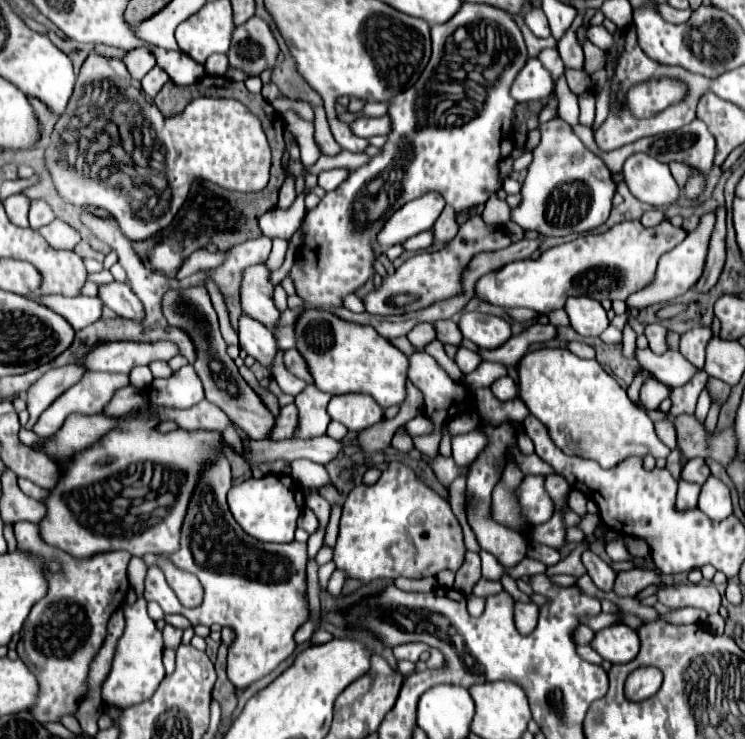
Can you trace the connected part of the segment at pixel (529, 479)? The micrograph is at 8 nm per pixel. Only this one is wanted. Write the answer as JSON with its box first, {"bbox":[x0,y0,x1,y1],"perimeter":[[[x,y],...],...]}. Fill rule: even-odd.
{"bbox":[518,476,554,526],"perimeter":[[[526,476],[518,488],[518,500],[522,504],[522,514],[532,526],[550,520],[554,514],[554,502],[546,494],[544,476]]]}

